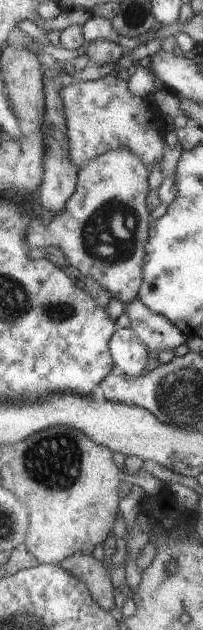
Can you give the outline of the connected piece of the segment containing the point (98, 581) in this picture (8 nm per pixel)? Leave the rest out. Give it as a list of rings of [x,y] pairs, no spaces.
[[[83,553],[74,554],[63,563],[69,574],[81,580],[89,589],[91,598],[104,610],[111,611],[115,608],[114,591],[111,577],[92,555]]]

